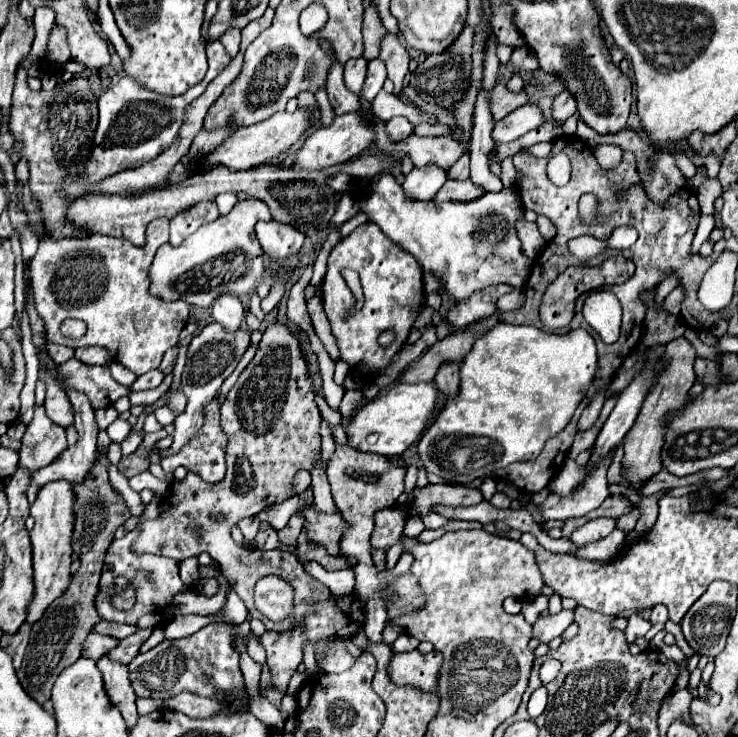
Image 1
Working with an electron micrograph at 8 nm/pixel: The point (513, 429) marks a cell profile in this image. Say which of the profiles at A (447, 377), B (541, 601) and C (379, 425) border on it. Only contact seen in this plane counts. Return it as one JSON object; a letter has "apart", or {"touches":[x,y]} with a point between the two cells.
{"A":{"touches":[459,385]},"B":"apart","C":{"touches":[427,427]}}

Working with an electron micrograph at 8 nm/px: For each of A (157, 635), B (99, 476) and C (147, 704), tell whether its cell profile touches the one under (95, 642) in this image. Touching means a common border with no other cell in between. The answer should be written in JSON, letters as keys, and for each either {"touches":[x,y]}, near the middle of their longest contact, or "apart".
{"A":"apart","B":{"touches":[85,641]},"C":"apart"}

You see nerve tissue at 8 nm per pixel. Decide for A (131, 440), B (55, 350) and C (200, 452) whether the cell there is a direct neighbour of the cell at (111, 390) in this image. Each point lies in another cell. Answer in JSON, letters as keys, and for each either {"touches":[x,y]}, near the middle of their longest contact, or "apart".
{"A":"apart","B":{"touches":[66,360]},"C":"apart"}

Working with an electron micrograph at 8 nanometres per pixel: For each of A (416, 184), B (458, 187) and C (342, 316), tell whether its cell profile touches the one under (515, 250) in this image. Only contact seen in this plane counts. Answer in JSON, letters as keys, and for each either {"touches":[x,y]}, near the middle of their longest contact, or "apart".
{"A":{"touches":[413,198]},"B":{"touches":[456,200]},"C":{"touches":[396,244]}}

